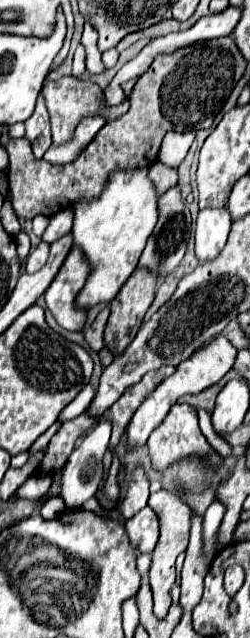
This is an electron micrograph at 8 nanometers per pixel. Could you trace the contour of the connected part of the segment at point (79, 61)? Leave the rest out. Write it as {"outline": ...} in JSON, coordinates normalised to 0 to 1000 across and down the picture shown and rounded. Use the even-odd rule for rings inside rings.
{"outline":[[[316,69],[292,86],[288,118],[324,121],[340,114],[340,80],[332,71]]]}

